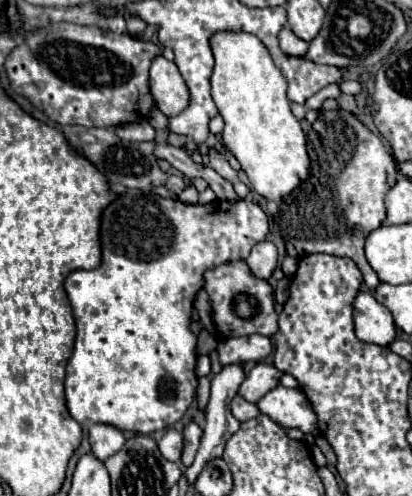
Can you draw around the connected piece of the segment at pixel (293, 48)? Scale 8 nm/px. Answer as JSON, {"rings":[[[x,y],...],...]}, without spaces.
{"rings":[[[285,25],[283,31],[279,33],[279,39],[281,39],[283,51],[287,51],[289,55],[295,55],[295,57],[303,57],[303,55],[309,51],[309,47],[311,47],[309,41],[293,39],[293,31],[291,31],[287,25]]]}

